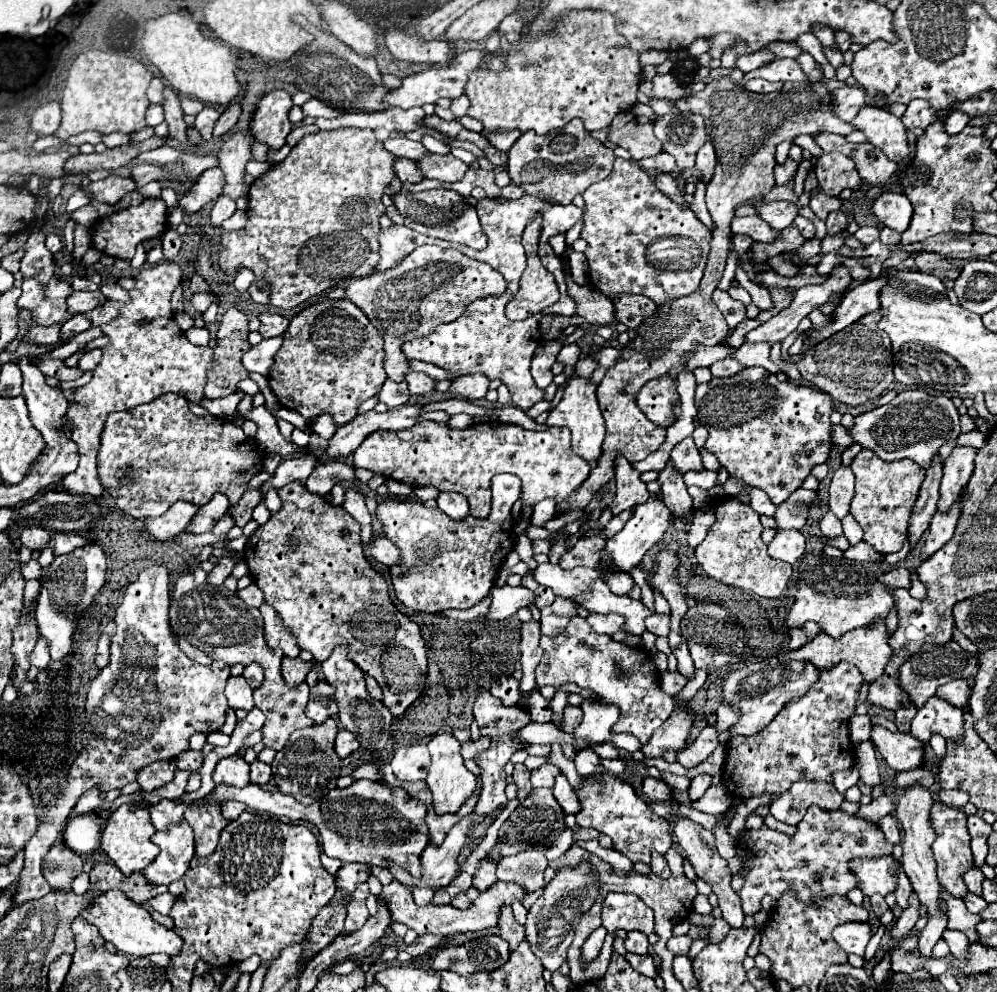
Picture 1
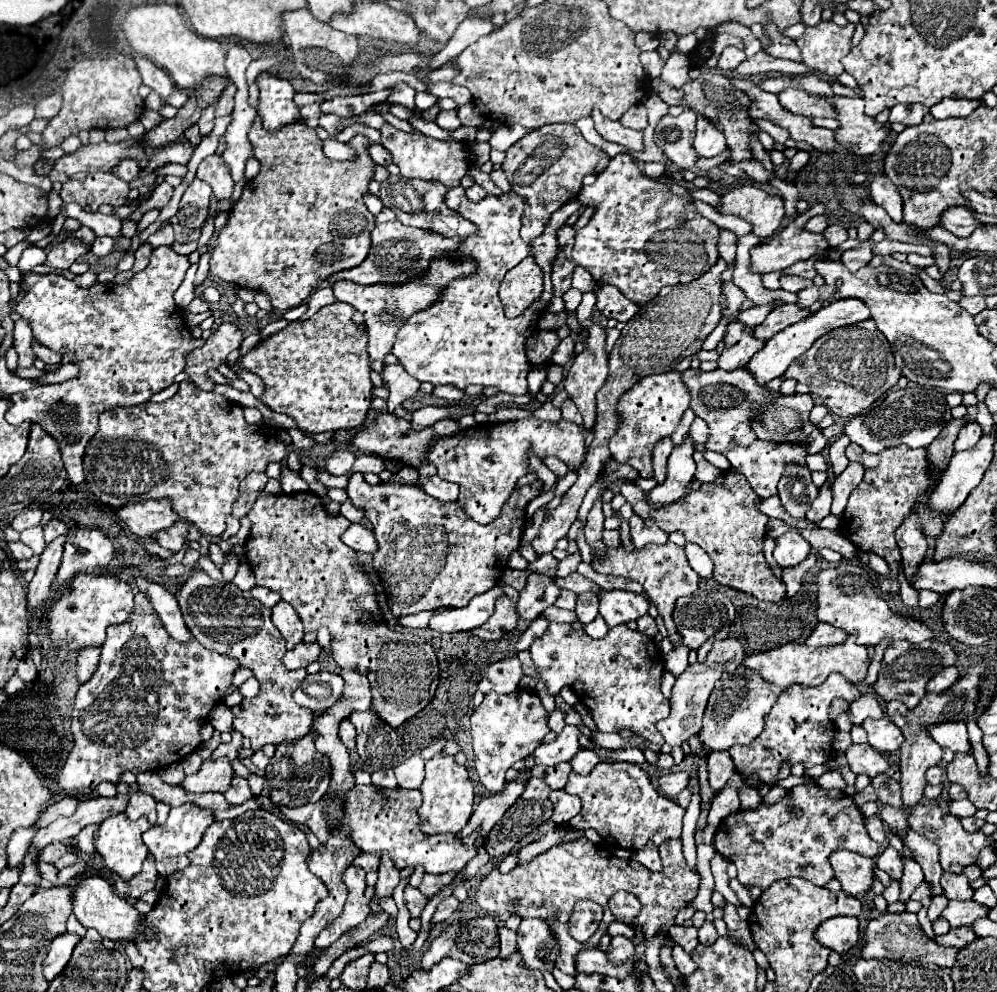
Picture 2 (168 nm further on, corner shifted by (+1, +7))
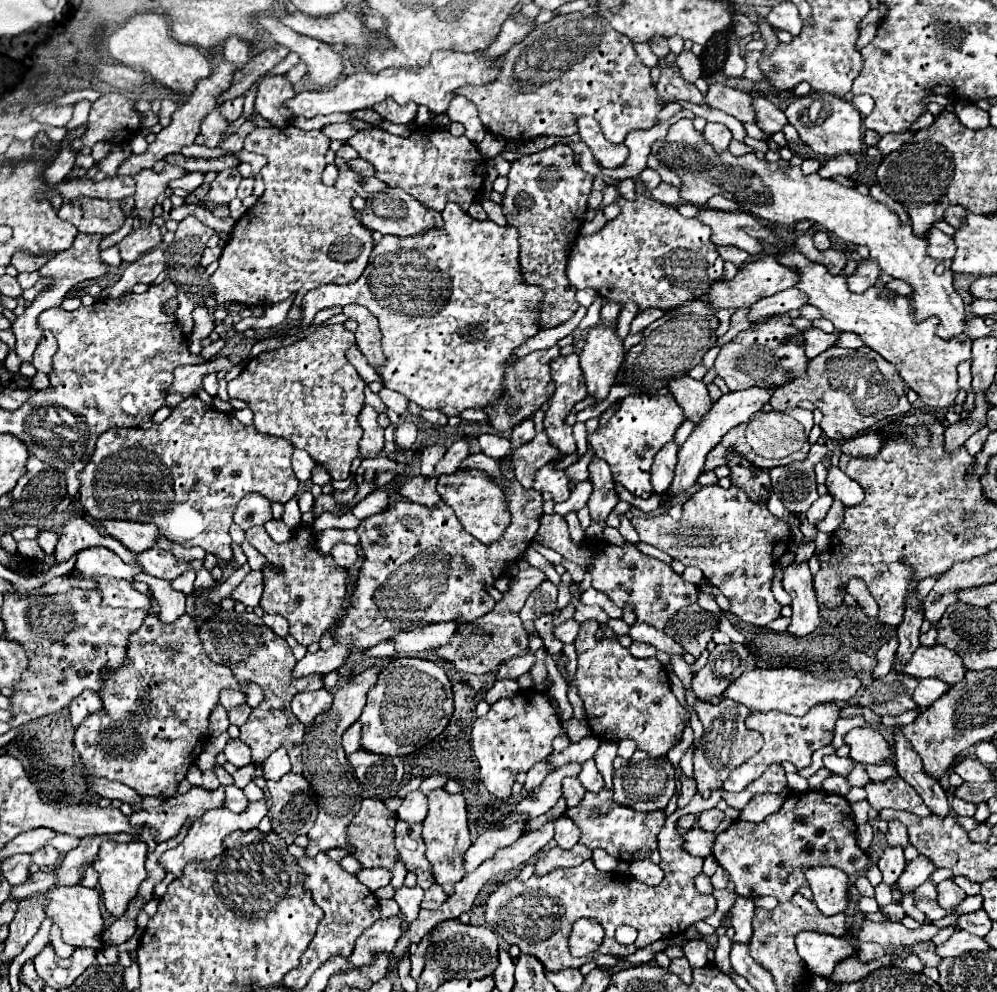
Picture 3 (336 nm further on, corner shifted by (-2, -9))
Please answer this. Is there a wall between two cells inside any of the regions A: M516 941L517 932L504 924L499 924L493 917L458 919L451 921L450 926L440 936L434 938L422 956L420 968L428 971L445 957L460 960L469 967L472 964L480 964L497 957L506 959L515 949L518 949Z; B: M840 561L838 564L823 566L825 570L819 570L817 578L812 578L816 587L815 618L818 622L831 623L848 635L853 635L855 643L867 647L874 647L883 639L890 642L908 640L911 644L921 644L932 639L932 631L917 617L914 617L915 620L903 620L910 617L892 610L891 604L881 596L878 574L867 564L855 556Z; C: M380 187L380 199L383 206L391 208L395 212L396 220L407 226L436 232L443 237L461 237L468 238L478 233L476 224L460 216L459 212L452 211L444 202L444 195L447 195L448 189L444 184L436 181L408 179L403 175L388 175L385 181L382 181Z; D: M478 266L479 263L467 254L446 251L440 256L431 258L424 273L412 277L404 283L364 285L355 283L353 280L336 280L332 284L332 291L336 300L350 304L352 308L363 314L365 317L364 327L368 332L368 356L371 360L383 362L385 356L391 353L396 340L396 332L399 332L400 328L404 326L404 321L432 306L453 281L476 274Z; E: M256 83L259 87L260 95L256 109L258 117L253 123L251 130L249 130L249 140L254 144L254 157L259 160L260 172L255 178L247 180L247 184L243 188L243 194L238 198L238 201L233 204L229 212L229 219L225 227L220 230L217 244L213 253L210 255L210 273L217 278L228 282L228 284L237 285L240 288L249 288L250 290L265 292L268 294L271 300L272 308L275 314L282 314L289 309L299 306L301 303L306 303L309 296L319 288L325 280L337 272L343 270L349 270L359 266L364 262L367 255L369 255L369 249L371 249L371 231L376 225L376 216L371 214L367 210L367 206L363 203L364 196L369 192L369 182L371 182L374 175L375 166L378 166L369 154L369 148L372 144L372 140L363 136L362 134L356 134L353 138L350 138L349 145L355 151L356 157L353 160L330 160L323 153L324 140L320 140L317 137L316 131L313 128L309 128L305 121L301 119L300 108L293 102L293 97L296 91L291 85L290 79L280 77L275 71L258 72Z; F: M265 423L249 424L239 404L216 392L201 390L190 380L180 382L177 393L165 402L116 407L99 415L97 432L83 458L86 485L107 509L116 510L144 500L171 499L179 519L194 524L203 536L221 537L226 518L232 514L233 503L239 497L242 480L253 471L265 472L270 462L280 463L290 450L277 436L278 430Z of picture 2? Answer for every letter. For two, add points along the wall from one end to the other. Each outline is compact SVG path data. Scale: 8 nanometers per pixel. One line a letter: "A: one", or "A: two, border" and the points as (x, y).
A: two, border (499, 924), (497, 927), (499, 956)
B: one
C: one
D: one
E: two, border (259, 116), (261, 124), (270, 130), (300, 119)
F: one

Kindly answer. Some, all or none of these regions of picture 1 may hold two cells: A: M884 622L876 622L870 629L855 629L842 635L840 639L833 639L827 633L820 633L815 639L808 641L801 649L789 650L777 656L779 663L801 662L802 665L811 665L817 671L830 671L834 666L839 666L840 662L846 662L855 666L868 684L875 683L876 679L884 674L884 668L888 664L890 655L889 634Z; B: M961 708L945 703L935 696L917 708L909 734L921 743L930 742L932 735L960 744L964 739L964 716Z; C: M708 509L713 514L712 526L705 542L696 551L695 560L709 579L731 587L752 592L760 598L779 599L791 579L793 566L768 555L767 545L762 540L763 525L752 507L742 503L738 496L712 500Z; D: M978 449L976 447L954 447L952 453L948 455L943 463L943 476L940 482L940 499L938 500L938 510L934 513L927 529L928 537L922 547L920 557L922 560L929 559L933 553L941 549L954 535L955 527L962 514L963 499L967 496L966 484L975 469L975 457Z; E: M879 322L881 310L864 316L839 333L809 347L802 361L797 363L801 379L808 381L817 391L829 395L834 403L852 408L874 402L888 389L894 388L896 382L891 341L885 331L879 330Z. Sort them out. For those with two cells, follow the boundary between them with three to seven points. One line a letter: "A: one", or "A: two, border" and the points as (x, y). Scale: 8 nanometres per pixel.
A: one
B: one
C: one
D: two, border (965, 488), (957, 494), (955, 500), (945, 510), (938, 510)
E: one

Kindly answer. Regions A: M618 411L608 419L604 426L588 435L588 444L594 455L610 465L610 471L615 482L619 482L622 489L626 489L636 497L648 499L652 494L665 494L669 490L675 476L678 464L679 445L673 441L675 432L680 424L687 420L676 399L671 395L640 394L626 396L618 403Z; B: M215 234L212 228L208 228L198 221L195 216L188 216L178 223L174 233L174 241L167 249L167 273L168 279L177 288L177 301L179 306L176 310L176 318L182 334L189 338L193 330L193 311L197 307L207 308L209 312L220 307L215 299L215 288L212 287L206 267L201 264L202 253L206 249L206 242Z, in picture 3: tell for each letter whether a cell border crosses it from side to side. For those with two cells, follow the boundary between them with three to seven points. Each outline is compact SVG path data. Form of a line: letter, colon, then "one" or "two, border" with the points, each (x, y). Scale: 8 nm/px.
A: two, border (672, 441), (668, 441), (653, 457), (650, 467), (650, 483), (655, 492)
B: one

